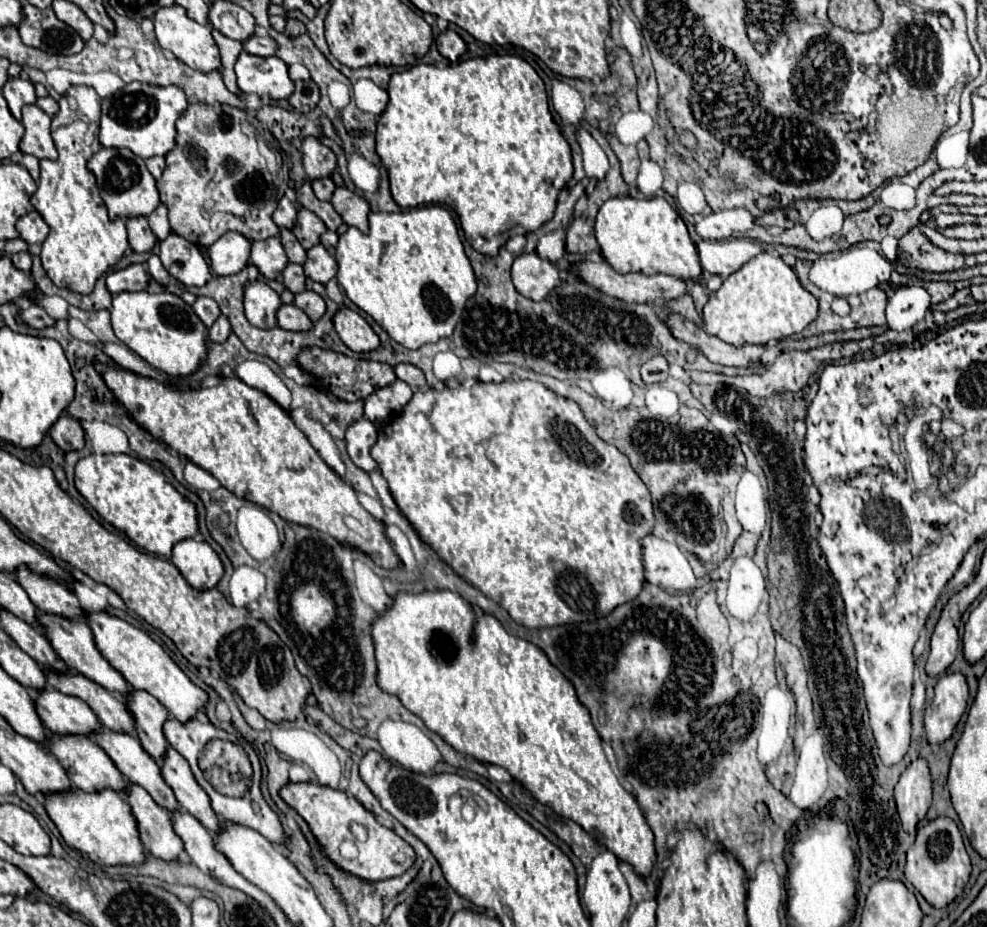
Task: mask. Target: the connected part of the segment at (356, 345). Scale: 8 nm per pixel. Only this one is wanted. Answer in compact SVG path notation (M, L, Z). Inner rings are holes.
M346 306L334 314L334 328L340 340L354 352L372 352L380 346L380 340L370 324L358 312Z

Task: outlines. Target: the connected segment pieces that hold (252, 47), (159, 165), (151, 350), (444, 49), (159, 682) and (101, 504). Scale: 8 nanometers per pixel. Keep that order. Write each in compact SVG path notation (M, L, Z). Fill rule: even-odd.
M256 28L254 36L250 36L250 40L246 40L244 50L256 56L274 56L276 54L276 42L266 34L266 30Z
M154 156L154 158L148 158L146 160L146 166L150 170L150 174L158 180L162 176L162 170L164 170L164 158L162 156Z
M120 292L112 298L112 330L120 342L142 356L150 366L172 378L182 378L198 370L206 358L206 326L182 298L170 292Z
M454 30L442 32L436 38L436 46L438 46L438 52L444 58L448 58L452 64L456 64L466 54L466 44L464 44L464 40Z
M90 612L88 614L88 626L92 628L94 634L94 642L98 646L98 650L102 652L102 656L118 670L122 672L122 676L128 680L128 684L136 690L144 690L148 694L152 694L156 700L160 700L170 714L186 724L186 720L196 718L200 712L204 712L206 704L208 704L208 694L198 688L180 668L178 664L164 652L164 648L154 642L146 632L130 626L128 622L110 616L110 614L96 614Z
M90 454L76 464L76 488L102 520L126 534L146 552L172 556L176 542L198 532L196 504L184 498L166 476L138 456Z

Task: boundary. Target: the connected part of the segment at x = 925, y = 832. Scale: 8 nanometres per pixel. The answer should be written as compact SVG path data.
M936 818L918 830L904 874L932 908L946 908L962 892L970 878L970 858L958 826L950 818Z

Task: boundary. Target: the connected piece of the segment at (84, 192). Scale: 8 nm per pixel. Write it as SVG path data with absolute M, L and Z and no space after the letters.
M70 86L68 90L70 92L62 94L58 100L58 112L52 116L52 138L58 158L40 160L38 190L32 194L30 202L50 226L40 254L46 274L60 288L90 294L96 280L124 256L128 234L122 218L108 218L94 174L86 168L90 156L102 148L98 142L100 96L90 86Z

